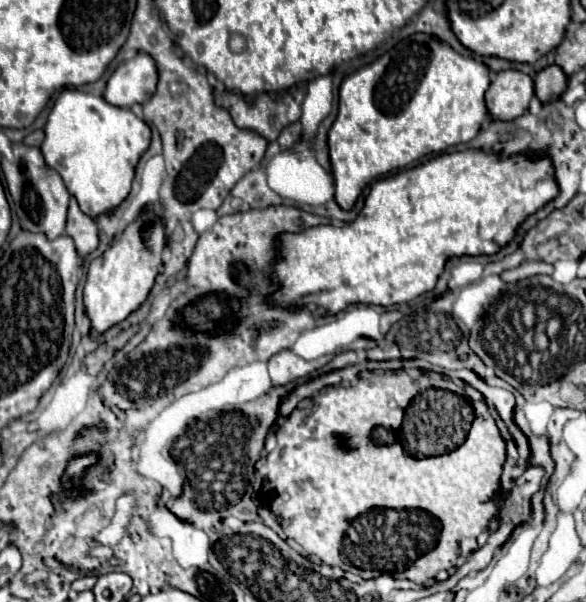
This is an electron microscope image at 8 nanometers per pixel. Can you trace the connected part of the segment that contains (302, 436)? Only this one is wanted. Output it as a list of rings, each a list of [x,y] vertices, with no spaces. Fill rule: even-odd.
[[[373,372],[371,378],[367,380],[359,380],[355,386],[341,386],[341,384],[335,384],[335,386],[329,386],[327,392],[319,398],[317,402],[317,408],[311,416],[307,416],[303,420],[303,428],[299,432],[293,432],[293,436],[287,440],[283,438],[277,446],[277,466],[269,472],[265,484],[263,484],[263,490],[261,490],[261,500],[267,504],[269,502],[269,508],[281,518],[281,528],[283,528],[283,534],[285,538],[291,538],[295,540],[299,546],[303,546],[309,554],[315,554],[319,556],[325,564],[329,566],[339,566],[343,570],[345,568],[357,568],[359,576],[363,576],[365,580],[369,578],[377,578],[381,574],[389,574],[389,576],[395,576],[395,578],[407,578],[407,580],[413,580],[417,584],[425,582],[425,580],[431,580],[435,578],[441,570],[449,570],[449,568],[455,568],[459,564],[459,558],[461,554],[467,558],[469,552],[473,552],[477,548],[477,536],[487,532],[489,524],[491,524],[491,518],[497,514],[497,496],[501,492],[501,474],[503,474],[503,466],[507,460],[506,443],[499,434],[499,428],[495,424],[495,418],[491,416],[489,408],[485,402],[473,402],[473,408],[475,408],[475,420],[473,420],[473,426],[469,430],[469,436],[467,436],[467,442],[463,446],[459,446],[457,450],[449,452],[449,454],[443,454],[443,456],[427,456],[427,458],[413,458],[409,456],[401,443],[394,443],[391,445],[377,445],[371,438],[371,430],[375,426],[401,426],[403,424],[403,418],[405,418],[405,408],[411,404],[411,400],[415,398],[415,394],[419,392],[419,384],[413,382],[405,372],[401,374],[381,374],[381,372]],[[347,438],[349,446],[347,450],[343,450],[343,440]]]

